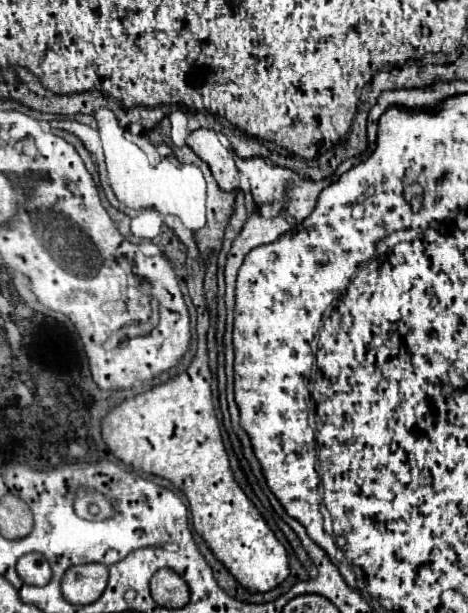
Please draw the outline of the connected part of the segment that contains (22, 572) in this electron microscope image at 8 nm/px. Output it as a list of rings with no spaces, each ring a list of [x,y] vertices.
[[[31,552],[31,554],[25,554],[19,558],[17,574],[21,576],[21,580],[25,584],[33,584],[33,586],[45,586],[53,576],[51,566],[45,560],[45,556],[37,554],[37,552]]]

